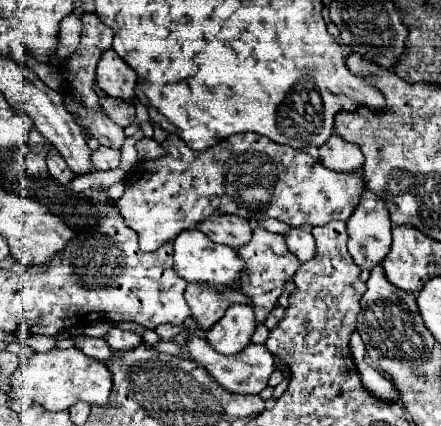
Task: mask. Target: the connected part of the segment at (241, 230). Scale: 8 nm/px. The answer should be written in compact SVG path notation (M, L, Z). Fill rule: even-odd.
M213 215L199 223L199 231L203 231L211 241L229 245L233 249L245 245L251 239L251 223L237 215Z

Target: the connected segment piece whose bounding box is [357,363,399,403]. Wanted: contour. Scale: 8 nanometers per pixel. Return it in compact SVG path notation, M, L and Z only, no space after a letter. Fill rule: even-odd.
M359 363L359 373L361 373L361 379L363 379L363 387L371 393L371 395L375 395L375 397L379 397L379 399L383 399L383 401L391 401L391 403L395 403L395 401L399 401L399 393L397 393L397 389L393 387L393 381L389 381L387 377L383 377L379 371L375 371L371 365L367 365L367 363Z

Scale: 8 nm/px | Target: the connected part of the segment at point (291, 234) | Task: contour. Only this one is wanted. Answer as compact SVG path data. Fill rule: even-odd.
M289 227L289 231L285 233L285 243L287 249L303 263L307 259L311 259L311 255L315 253L315 239L311 233L299 229L299 227Z

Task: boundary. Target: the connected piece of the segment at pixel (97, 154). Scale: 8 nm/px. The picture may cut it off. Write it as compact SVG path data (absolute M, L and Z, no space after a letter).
M99 147L91 155L91 161L95 163L97 169L115 169L119 167L119 159L121 159L121 153L109 147Z

